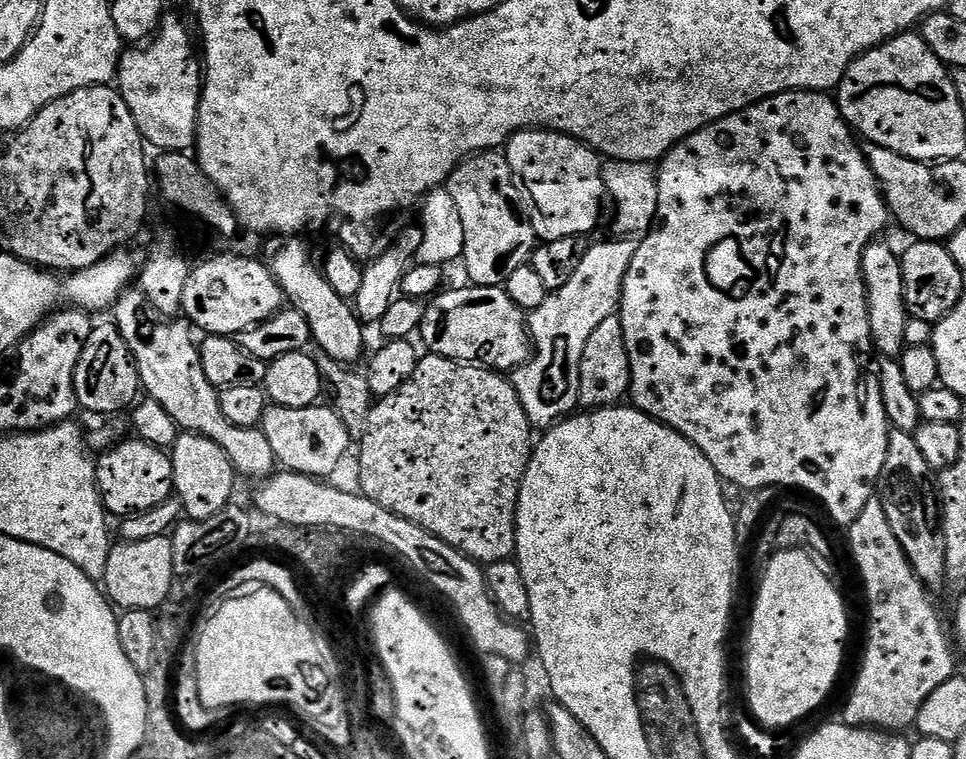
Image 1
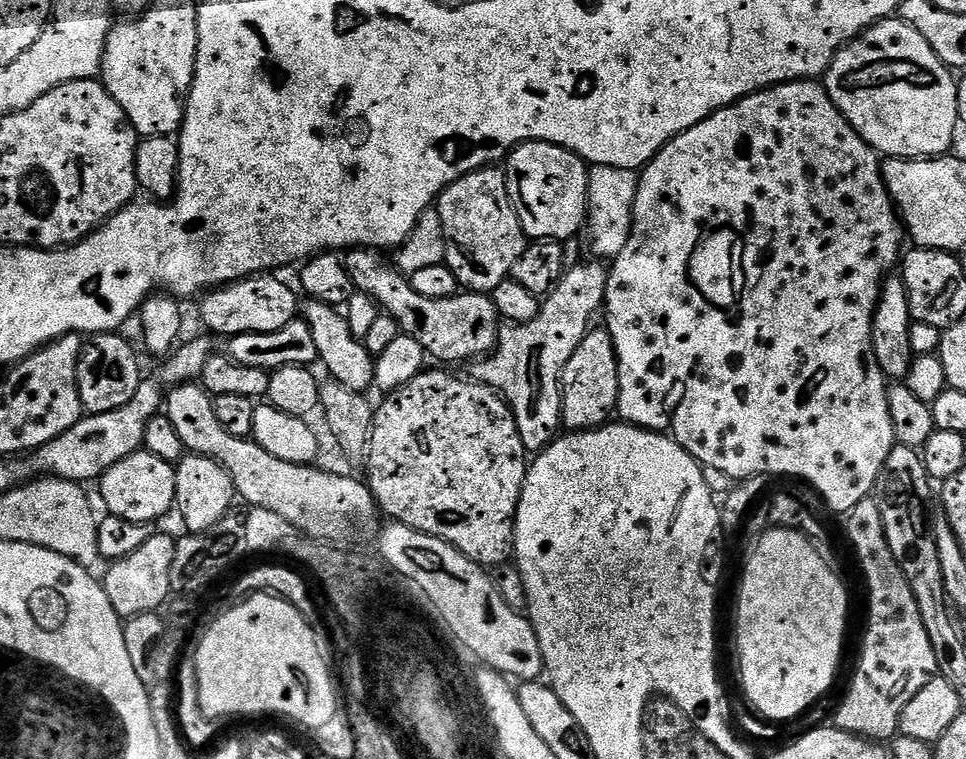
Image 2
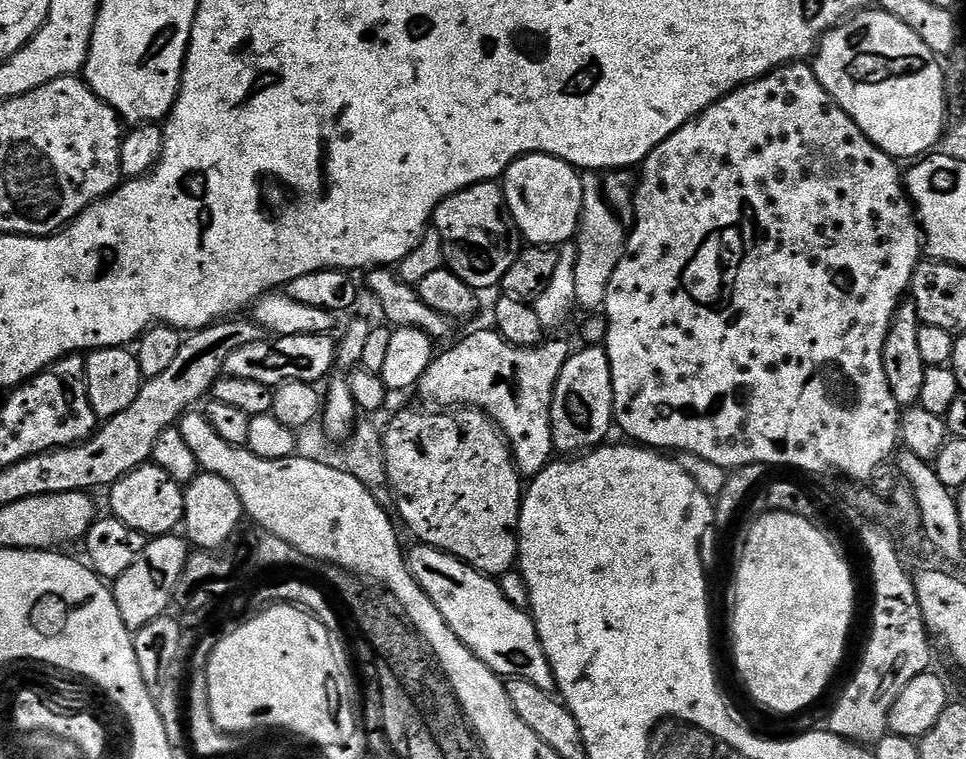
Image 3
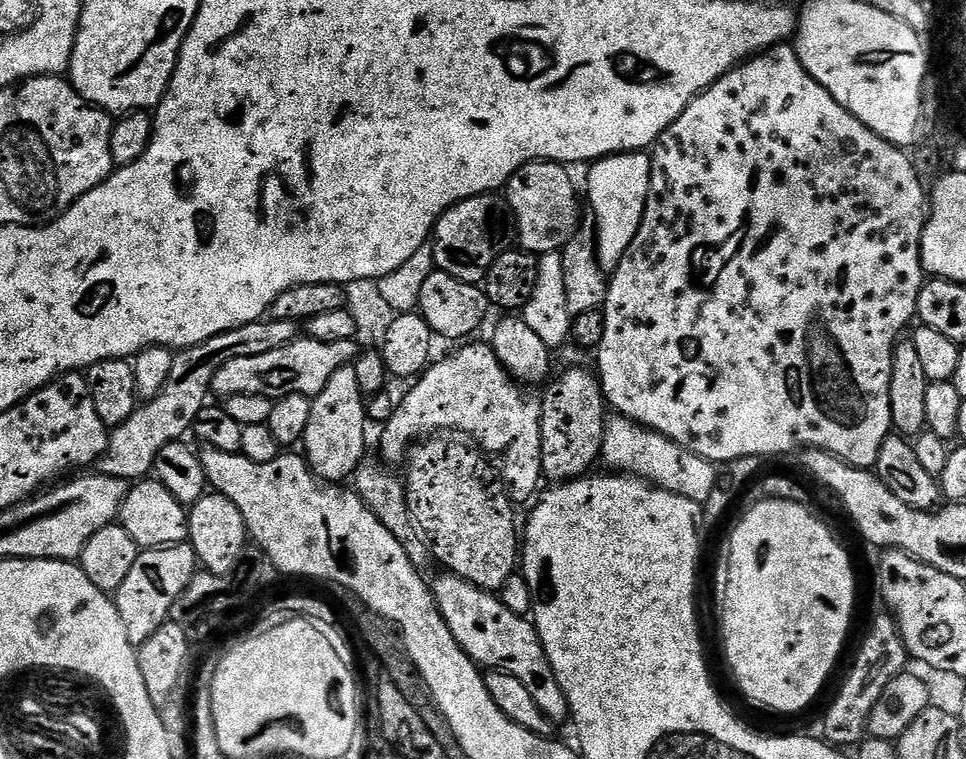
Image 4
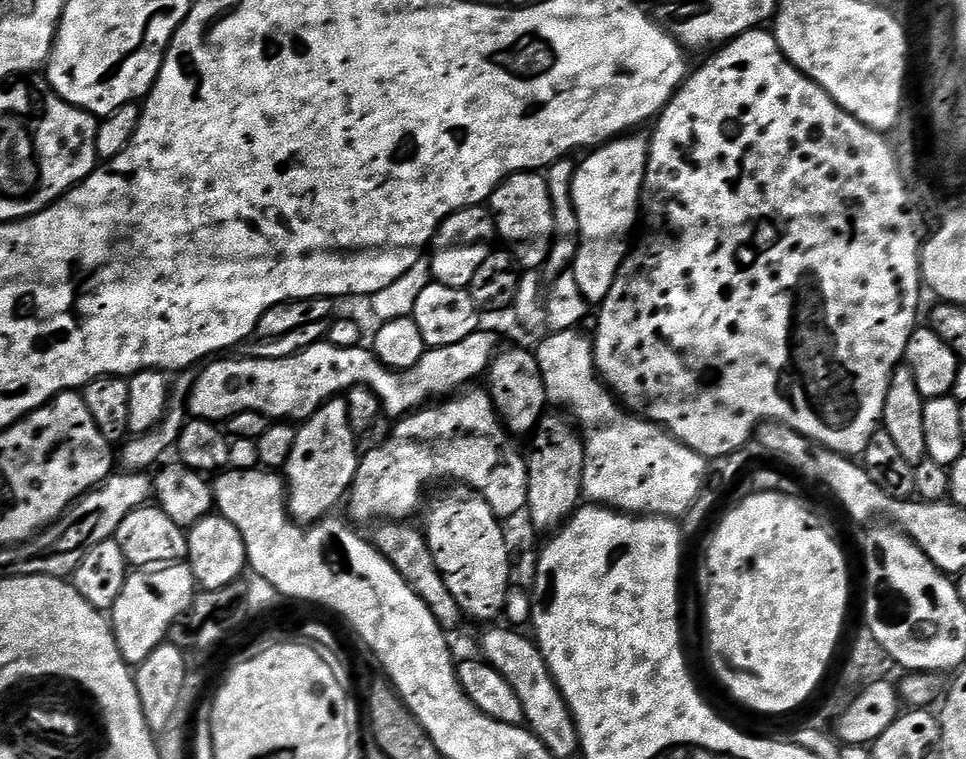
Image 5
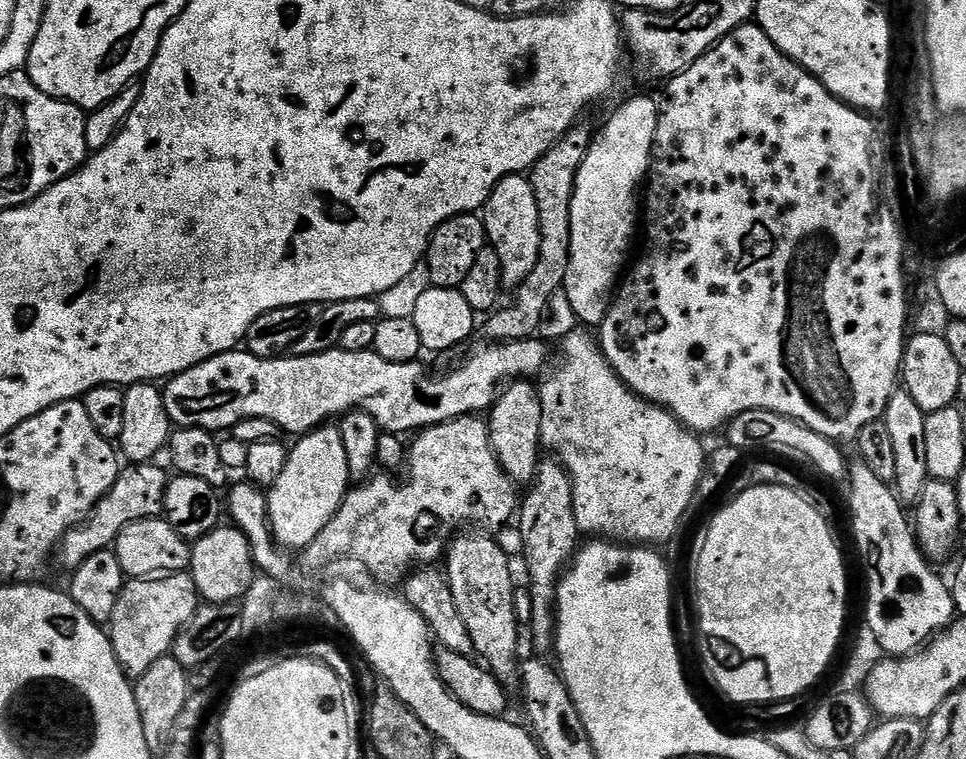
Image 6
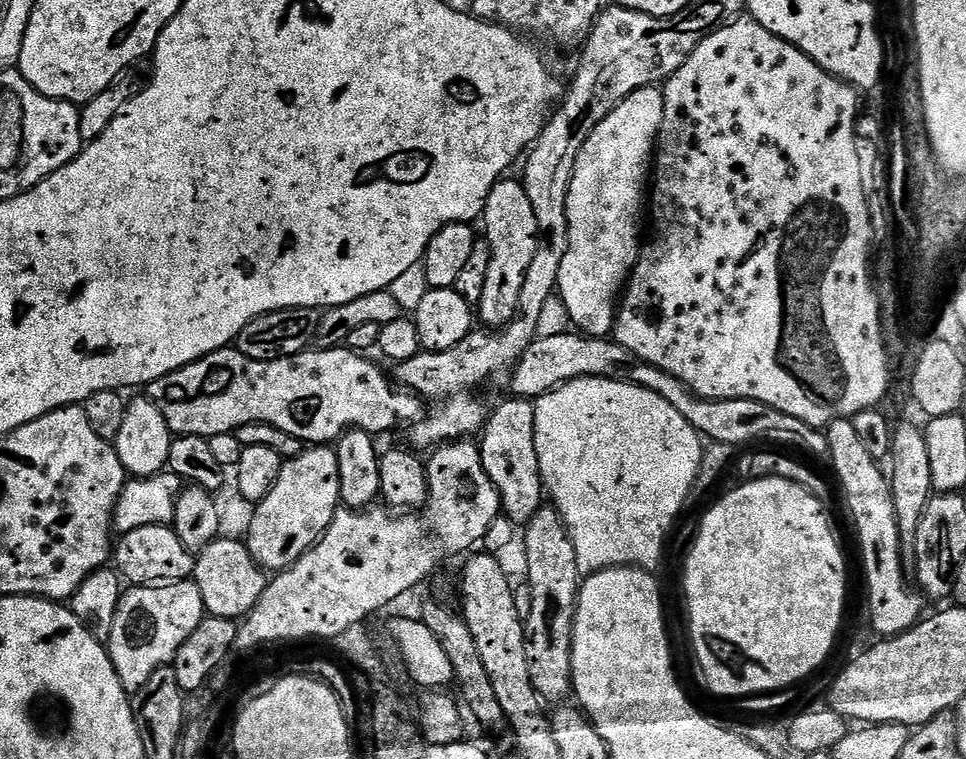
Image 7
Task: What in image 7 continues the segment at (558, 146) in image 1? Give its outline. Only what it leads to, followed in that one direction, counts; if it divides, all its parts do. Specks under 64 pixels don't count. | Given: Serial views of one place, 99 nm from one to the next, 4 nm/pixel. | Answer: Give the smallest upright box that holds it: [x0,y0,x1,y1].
[478,178,538,329]

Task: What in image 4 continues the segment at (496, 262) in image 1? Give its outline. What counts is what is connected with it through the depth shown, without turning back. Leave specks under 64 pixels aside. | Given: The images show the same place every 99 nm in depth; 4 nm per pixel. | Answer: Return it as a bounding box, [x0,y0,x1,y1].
[430,194,498,285]

